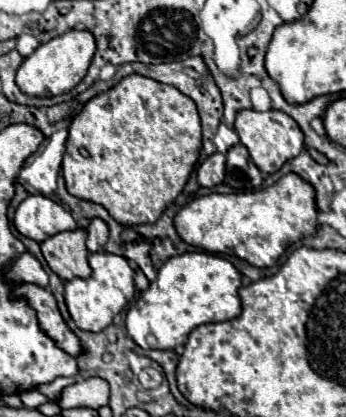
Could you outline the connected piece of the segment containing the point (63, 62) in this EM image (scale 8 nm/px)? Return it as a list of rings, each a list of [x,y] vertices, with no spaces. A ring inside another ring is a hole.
[[[70,29],[68,33],[58,35],[48,43],[42,43],[30,57],[26,57],[16,73],[16,83],[26,95],[36,95],[36,97],[62,95],[74,89],[84,79],[94,53],[96,53],[94,35],[90,31]]]

